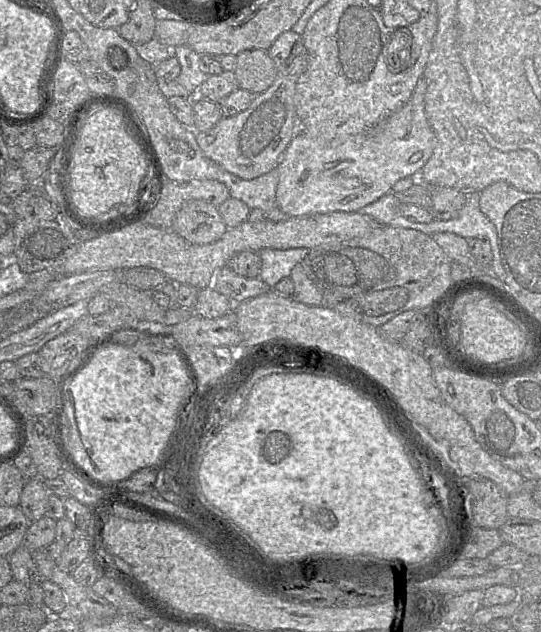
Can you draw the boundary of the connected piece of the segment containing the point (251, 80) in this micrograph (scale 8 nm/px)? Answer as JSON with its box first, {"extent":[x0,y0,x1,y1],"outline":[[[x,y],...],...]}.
{"extent":[234,50,278,95],"outline":[[[246,50],[236,56],[234,74],[238,89],[253,95],[265,92],[277,79],[278,70],[268,50]]]}

